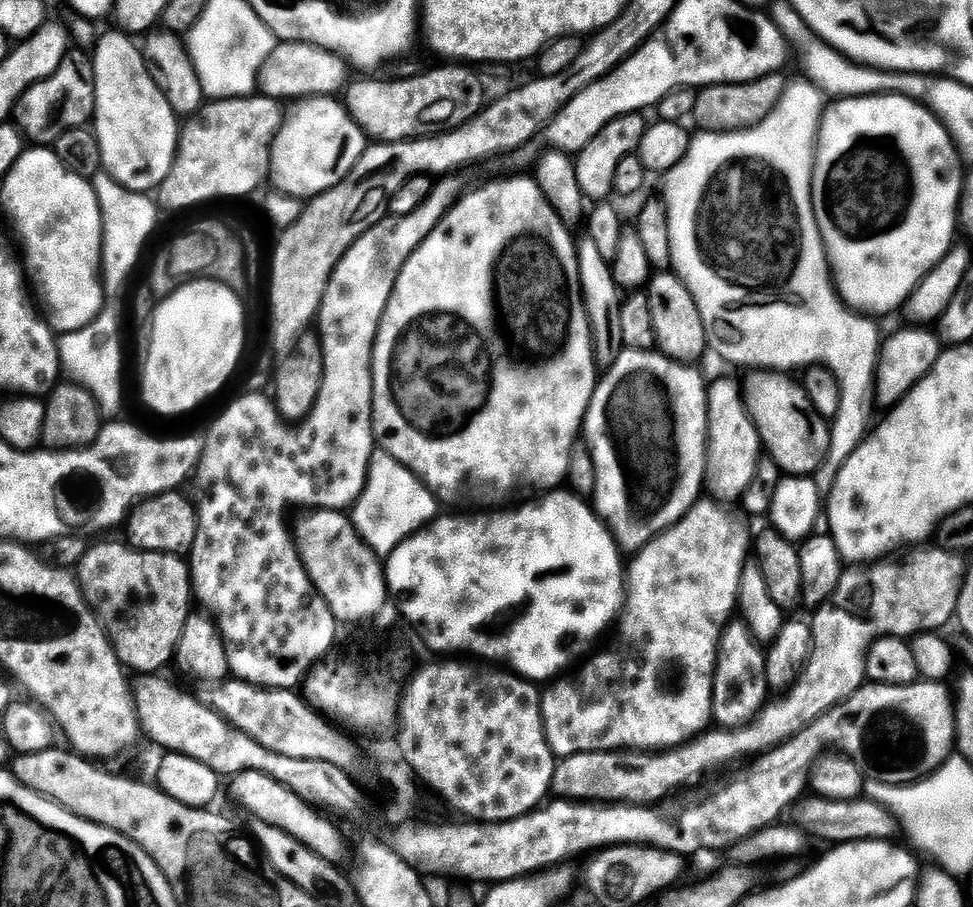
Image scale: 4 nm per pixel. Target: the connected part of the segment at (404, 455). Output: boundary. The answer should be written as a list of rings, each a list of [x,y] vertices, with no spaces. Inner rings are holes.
[[[512,176],[509,180],[492,180],[466,193],[461,200],[459,197],[428,237],[413,247],[417,248],[409,254],[408,261],[399,265],[372,347],[372,438],[379,451],[393,456],[428,485],[441,505],[453,504],[456,510],[496,510],[507,505],[515,492],[544,494],[559,489],[568,479],[572,450],[598,379],[591,322],[580,291],[577,241],[568,232],[569,225],[550,206],[535,179]]]

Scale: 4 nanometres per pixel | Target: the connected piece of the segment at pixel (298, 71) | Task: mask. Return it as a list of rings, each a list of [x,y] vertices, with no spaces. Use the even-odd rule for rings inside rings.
[[[280,42],[262,66],[258,88],[263,95],[281,102],[299,102],[316,96],[335,97],[349,83],[348,70],[345,58],[334,52],[315,48],[312,44]]]

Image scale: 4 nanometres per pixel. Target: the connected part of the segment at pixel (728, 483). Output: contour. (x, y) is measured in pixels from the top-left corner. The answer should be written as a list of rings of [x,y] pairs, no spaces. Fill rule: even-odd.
[[[716,380],[707,385],[708,390],[708,457],[706,458],[706,470],[704,471],[704,483],[707,491],[717,501],[729,502],[739,501],[743,497],[753,477],[758,474],[756,466],[762,460],[762,445],[760,435],[750,418],[750,414],[744,405],[744,394],[742,384],[737,380]]]

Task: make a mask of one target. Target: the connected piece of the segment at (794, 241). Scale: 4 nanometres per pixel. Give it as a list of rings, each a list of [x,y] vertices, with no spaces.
[[[811,82],[804,84],[789,83],[780,96],[780,101],[770,110],[768,116],[752,128],[744,128],[741,132],[700,132],[691,137],[686,154],[678,166],[674,166],[663,177],[664,193],[662,199],[668,206],[670,222],[670,250],[672,251],[671,267],[675,275],[690,290],[694,302],[698,306],[698,314],[704,323],[704,338],[709,349],[712,348],[728,364],[737,364],[743,370],[767,370],[769,372],[795,373],[795,368],[807,370],[824,368],[840,387],[840,405],[836,419],[831,421],[832,445],[824,464],[814,474],[814,479],[821,497],[827,498],[832,492],[836,475],[840,467],[854,454],[854,450],[864,441],[870,431],[872,408],[874,409],[874,393],[876,390],[876,364],[880,361],[882,332],[876,329],[877,321],[848,307],[840,298],[832,278],[832,270],[828,262],[828,252],[822,242],[822,234],[818,230],[818,222],[814,214],[812,201],[812,175],[816,165],[816,140],[820,137],[820,119],[826,111],[826,97]]]

